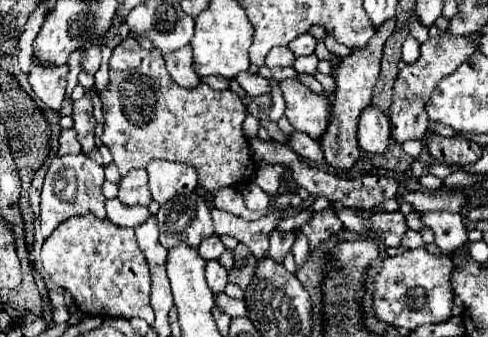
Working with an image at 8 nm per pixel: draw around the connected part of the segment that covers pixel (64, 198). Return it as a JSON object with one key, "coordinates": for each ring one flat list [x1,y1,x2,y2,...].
{"coordinates":[[86,153,54,157,50,167,48,167,46,179,44,179,44,187,42,187,42,201,40,201,42,237,48,237,68,217,84,215,86,211,94,213,98,219,104,219,106,217,104,201,116,197,118,185,108,183,108,181,104,185,102,183,104,183,104,167,98,165,96,161,92,161]]}

